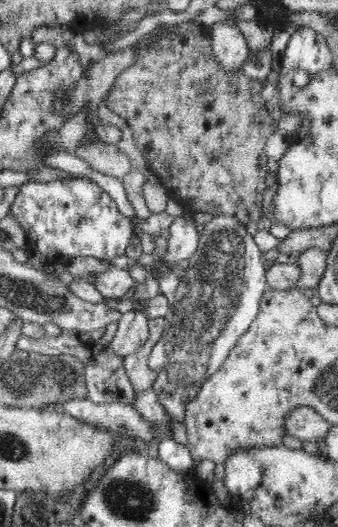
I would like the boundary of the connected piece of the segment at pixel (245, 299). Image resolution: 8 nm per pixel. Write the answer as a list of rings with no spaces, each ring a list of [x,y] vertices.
[[[214,215],[204,227],[196,227],[196,233],[200,234],[200,239],[196,241],[197,250],[186,261],[178,263],[180,285],[176,291],[176,301],[162,318],[162,333],[159,341],[154,343],[154,356],[148,362],[148,369],[156,375],[151,391],[157,396],[157,402],[170,413],[173,421],[172,439],[186,448],[188,435],[185,418],[188,403],[196,398],[200,387],[220,370],[230,350],[246,333],[259,311],[261,297],[267,289],[263,253],[245,225],[237,218]]]

